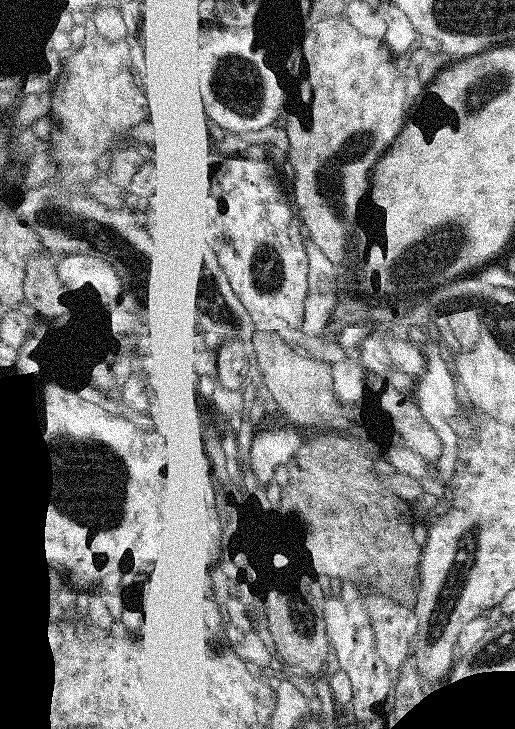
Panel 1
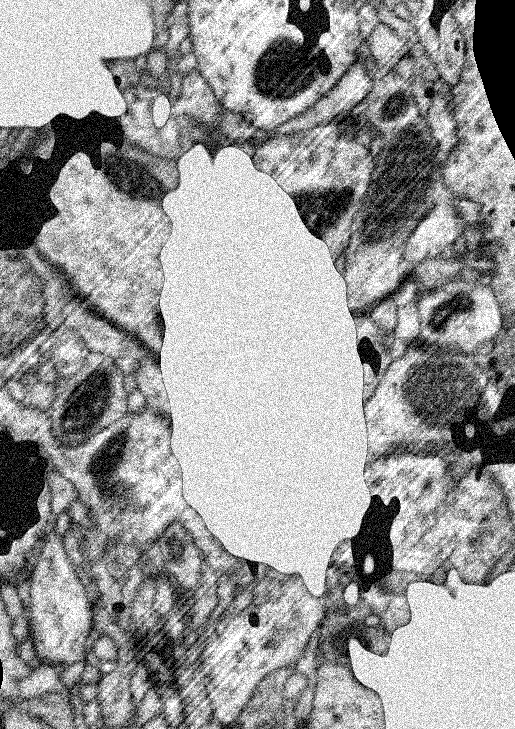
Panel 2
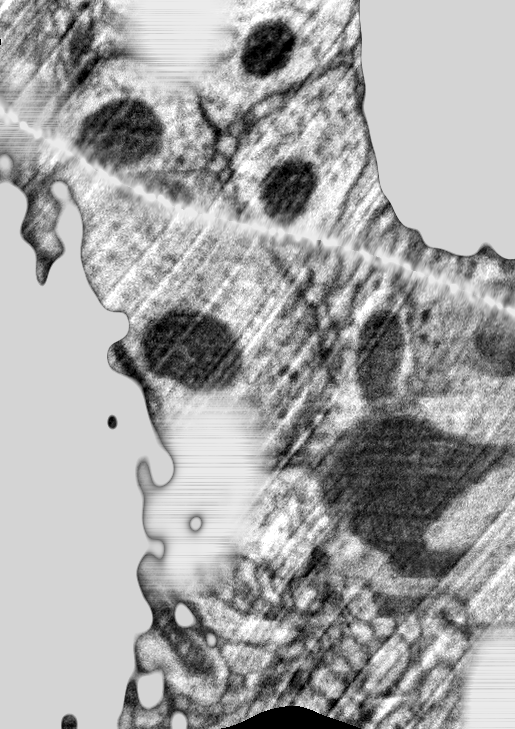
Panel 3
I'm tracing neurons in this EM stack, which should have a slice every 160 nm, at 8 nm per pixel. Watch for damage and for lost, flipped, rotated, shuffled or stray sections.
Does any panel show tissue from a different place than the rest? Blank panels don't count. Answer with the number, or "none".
none

